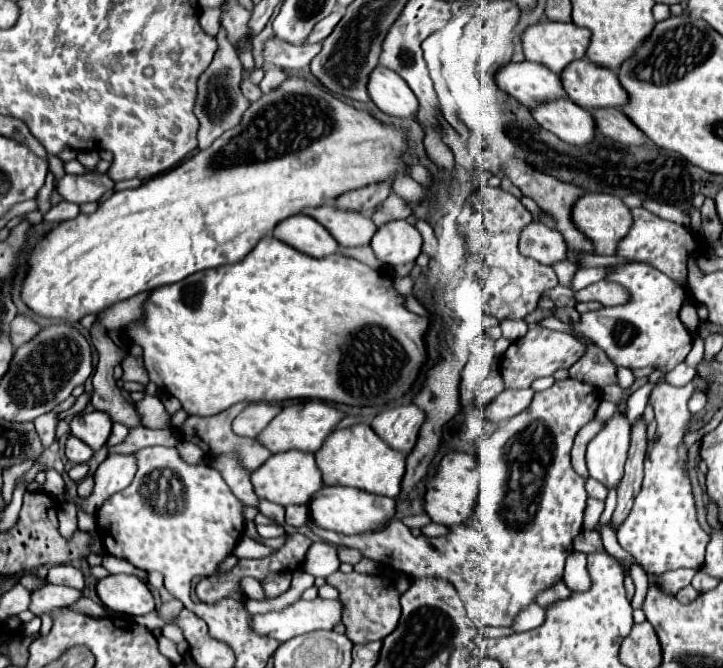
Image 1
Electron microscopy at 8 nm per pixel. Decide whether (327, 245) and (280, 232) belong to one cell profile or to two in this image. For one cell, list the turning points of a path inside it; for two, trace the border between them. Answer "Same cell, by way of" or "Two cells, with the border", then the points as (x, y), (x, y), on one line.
Same cell, by way of (304, 237)

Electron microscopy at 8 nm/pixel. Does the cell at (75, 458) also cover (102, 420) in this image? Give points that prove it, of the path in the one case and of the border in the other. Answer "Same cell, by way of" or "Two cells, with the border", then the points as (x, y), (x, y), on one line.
Two cells, with the border (68, 433), (84, 441), (84, 444), (89, 445), (94, 452)

